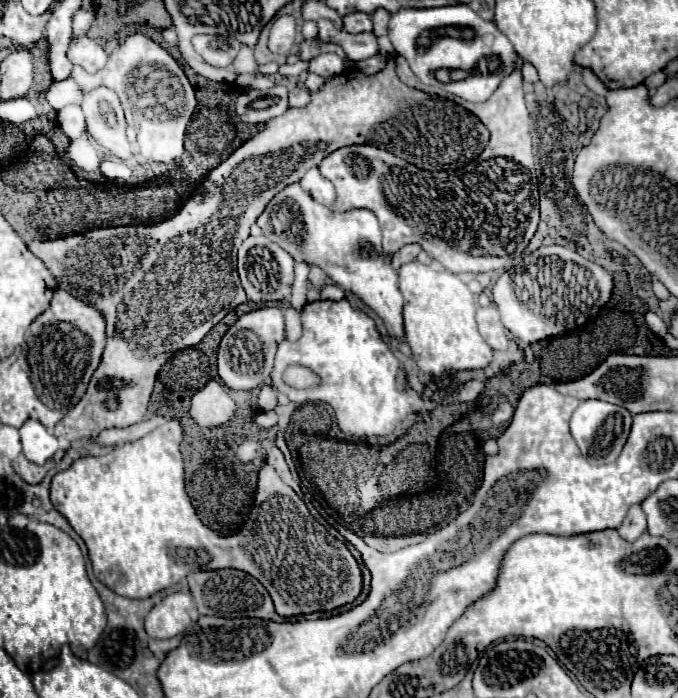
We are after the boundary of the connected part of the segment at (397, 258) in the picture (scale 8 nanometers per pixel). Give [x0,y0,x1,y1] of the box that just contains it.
[392,245,422,269]

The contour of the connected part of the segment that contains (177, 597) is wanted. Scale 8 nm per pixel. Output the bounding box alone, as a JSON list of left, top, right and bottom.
[146,593,194,639]

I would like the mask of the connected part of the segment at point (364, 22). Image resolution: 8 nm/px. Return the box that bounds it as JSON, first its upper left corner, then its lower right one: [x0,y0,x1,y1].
[344,13,372,33]

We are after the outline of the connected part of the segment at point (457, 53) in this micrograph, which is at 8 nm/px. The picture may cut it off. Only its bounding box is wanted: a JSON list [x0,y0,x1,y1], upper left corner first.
[388,5,516,101]

